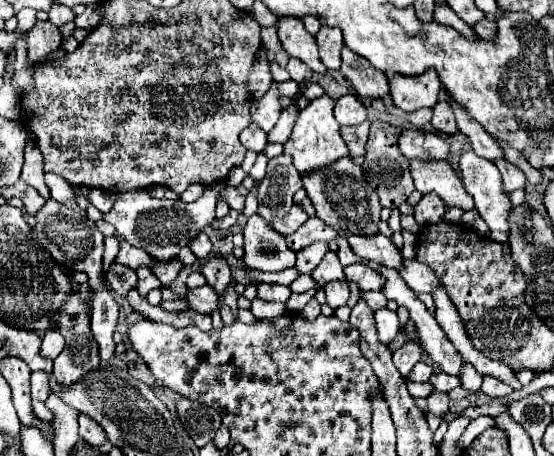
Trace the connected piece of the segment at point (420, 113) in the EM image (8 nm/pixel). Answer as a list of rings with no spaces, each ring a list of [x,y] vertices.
[[[422,108],[422,110],[416,110],[416,112],[408,114],[408,118],[410,118],[410,124],[412,124],[414,128],[424,128],[424,126],[428,126],[430,120],[432,120],[432,110],[430,110],[430,108]]]

